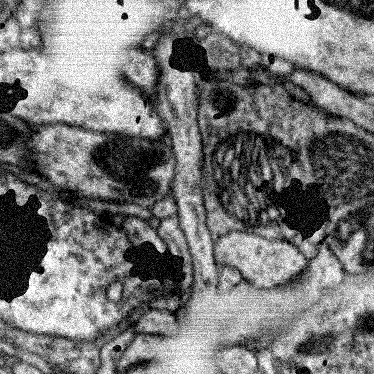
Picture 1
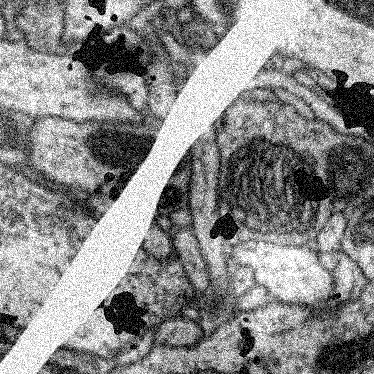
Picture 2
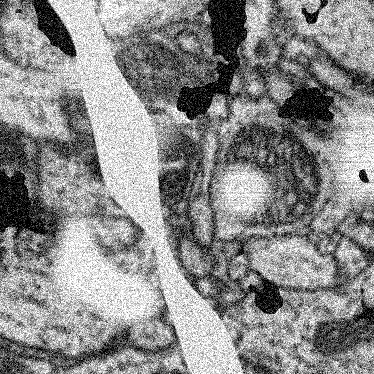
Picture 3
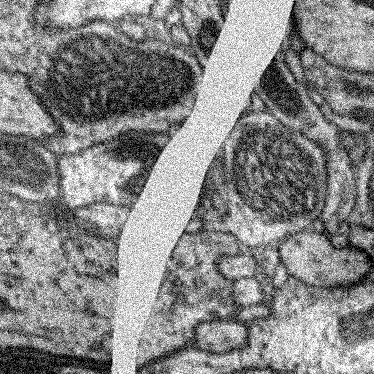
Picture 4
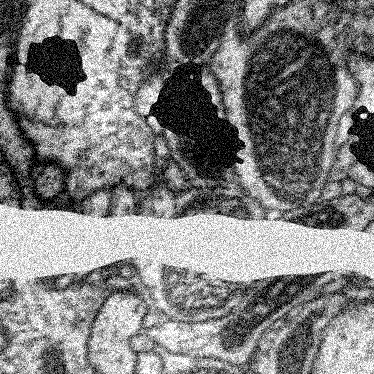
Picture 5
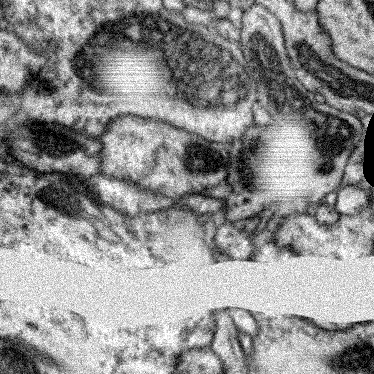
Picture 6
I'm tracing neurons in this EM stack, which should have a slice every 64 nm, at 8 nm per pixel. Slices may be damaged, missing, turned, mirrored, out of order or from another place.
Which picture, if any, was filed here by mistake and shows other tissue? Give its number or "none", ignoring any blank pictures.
none

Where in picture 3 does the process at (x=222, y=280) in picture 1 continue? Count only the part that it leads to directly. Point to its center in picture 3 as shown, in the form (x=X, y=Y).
(x=238, y=267)

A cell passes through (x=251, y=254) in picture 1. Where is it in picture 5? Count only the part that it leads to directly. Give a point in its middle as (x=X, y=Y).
(x=109, y=354)

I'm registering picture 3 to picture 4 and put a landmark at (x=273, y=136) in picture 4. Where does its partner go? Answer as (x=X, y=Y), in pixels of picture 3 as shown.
(x=275, y=136)

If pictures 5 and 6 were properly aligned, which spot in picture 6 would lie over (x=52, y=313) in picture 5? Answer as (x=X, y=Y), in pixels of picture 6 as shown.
(x=272, y=349)

